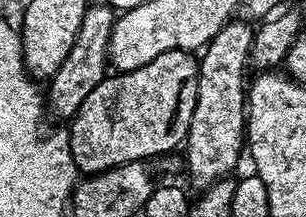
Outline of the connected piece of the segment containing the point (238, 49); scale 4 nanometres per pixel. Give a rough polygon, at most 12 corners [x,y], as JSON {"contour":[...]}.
{"contour":[[236,18],[199,58],[185,172],[226,179],[245,146],[254,27]]}

